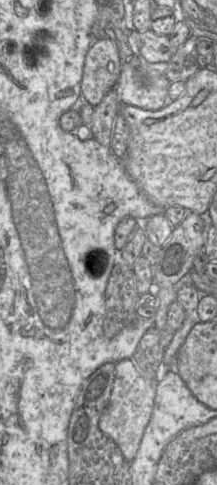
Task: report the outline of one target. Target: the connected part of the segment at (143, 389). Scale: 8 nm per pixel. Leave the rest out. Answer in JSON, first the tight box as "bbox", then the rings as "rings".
{"bbox":[99,359,158,463],"rings":[[[132,359],[115,364],[115,379],[109,404],[99,420],[100,430],[110,437],[120,449],[124,460],[130,463],[139,445],[154,408],[158,380],[145,378]]]}

